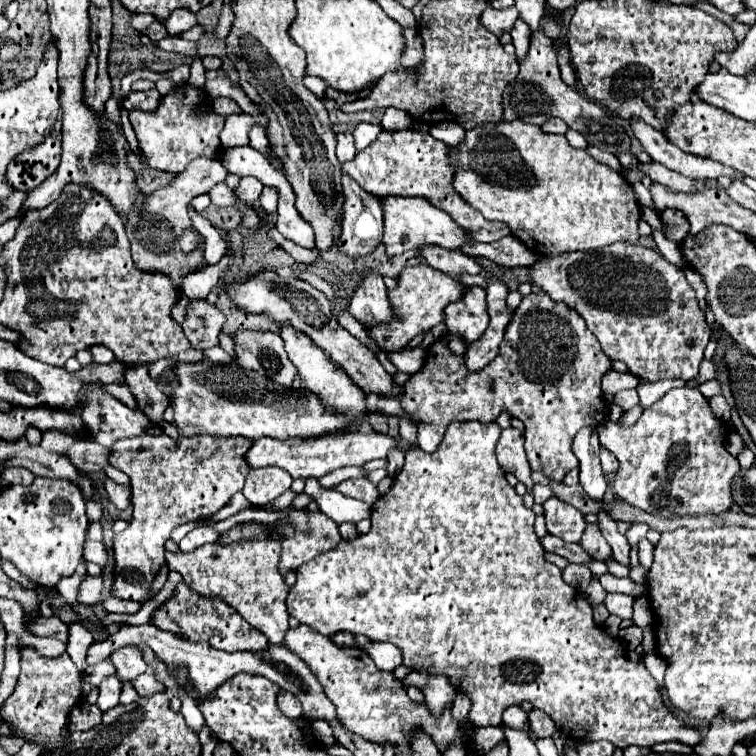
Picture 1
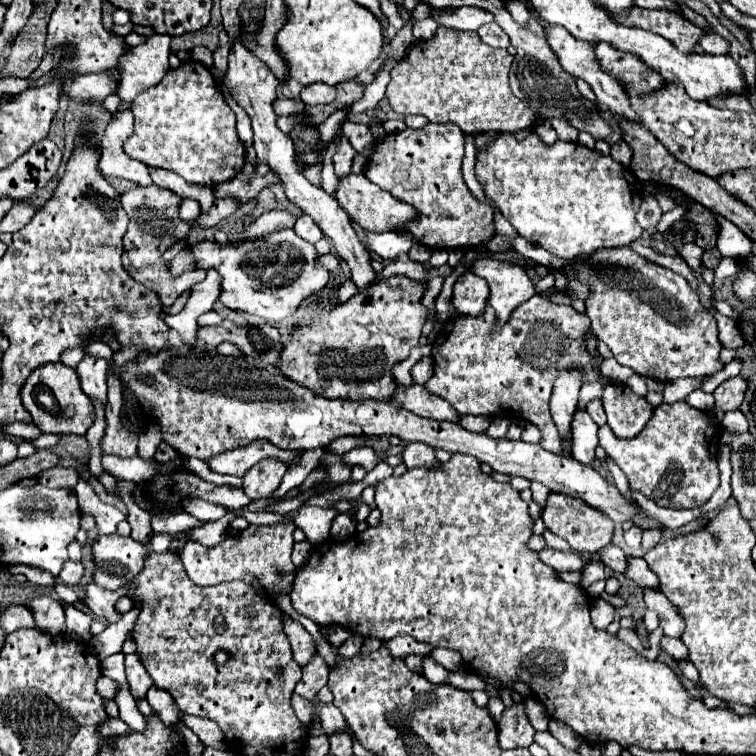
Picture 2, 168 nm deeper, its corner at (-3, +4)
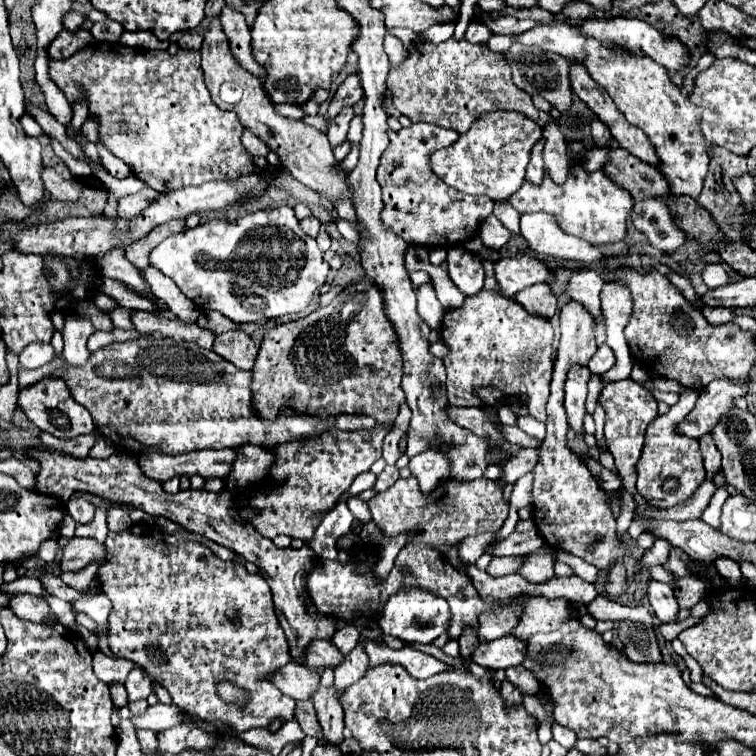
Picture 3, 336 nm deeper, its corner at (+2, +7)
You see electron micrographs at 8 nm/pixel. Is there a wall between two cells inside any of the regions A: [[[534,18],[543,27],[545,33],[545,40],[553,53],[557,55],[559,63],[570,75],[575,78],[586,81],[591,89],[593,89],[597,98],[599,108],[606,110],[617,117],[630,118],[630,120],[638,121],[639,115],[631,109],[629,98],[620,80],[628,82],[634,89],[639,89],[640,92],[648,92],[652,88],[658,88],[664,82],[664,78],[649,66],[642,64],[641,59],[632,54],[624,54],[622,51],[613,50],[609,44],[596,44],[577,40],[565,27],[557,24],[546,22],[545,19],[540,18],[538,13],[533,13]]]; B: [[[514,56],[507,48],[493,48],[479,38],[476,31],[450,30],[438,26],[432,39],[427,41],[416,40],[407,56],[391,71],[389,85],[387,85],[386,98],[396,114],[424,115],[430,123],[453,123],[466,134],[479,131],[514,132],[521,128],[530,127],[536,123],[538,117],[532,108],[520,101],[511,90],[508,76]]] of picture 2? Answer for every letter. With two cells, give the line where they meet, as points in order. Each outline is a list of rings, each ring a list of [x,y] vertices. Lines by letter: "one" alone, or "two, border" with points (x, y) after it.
A: two, border (596, 44), (594, 55), (600, 66), (618, 81)
B: one

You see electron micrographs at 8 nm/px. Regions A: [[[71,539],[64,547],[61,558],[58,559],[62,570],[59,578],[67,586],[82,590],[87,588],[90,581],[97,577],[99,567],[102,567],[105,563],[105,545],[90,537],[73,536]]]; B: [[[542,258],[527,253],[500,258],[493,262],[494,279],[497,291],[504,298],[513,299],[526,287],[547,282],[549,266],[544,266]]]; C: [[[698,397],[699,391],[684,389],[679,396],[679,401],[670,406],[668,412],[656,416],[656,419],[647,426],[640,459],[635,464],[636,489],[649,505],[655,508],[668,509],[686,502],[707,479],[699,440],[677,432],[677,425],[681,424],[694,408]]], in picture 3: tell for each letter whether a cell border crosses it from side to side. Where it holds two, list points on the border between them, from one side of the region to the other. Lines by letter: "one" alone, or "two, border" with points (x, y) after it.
A: two, border (98, 567), (95, 564), (88, 564), (78, 571), (62, 571)
B: one
C: one

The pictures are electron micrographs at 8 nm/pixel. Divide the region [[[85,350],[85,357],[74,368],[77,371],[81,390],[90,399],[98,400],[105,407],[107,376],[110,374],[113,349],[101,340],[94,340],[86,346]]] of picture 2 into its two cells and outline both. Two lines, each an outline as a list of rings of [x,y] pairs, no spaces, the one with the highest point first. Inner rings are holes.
[[[101,340],[91,341],[85,348],[86,352],[96,357],[105,358],[107,362],[111,362],[112,356],[114,355],[113,349]]]
[[[85,352],[85,357],[77,363],[75,371],[81,384],[81,390],[90,399],[95,399],[106,406],[107,403],[107,376],[110,374],[111,362]]]

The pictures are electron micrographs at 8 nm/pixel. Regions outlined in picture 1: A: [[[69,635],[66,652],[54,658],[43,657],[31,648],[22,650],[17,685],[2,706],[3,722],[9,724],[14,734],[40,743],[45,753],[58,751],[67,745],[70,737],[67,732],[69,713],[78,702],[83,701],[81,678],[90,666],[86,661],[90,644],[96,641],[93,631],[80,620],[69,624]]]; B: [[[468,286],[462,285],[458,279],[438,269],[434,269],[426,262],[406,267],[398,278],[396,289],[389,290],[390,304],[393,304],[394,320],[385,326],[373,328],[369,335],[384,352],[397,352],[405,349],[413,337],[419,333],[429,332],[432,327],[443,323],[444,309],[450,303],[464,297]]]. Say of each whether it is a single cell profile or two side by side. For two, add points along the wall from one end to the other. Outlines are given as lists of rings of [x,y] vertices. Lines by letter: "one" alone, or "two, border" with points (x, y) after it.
A: two, border (65, 653), (73, 663), (82, 674)
B: one

